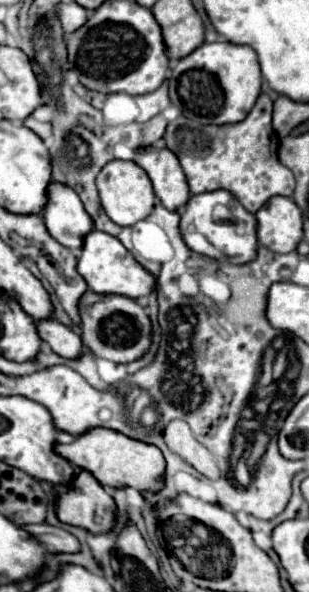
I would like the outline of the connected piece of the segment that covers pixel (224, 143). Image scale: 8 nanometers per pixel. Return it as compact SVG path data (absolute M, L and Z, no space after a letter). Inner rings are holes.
M261 93L255 107L241 123L201 125L181 115L167 125L163 137L165 145L177 155L193 195L225 189L231 191L251 213L259 211L275 195L293 195L293 173L277 159L279 137L271 127L271 109L271 97Z

